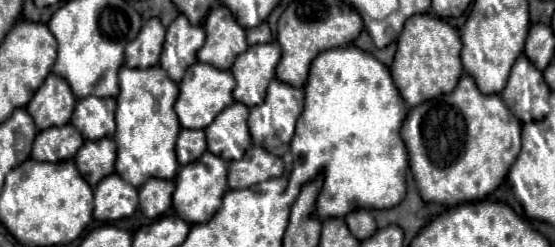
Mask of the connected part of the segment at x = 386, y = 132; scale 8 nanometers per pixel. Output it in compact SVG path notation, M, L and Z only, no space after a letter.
M357 46L333 48L317 54L309 68L309 80L305 84L305 110L297 122L295 136L291 140L293 168L289 174L287 190L283 192L285 202L293 202L303 184L315 180L323 174L323 186L317 196L313 216L319 220L327 218L345 218L347 214L363 208L385 210L397 206L405 198L405 176L407 176L407 148L401 140L401 124L409 108L403 98L397 94L389 68L381 64L369 52Z

